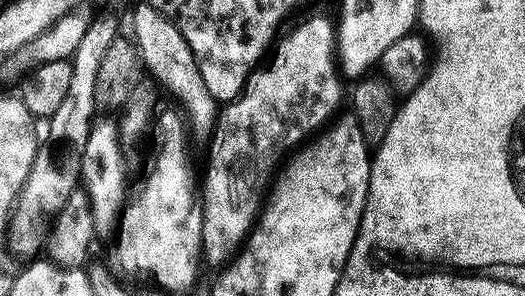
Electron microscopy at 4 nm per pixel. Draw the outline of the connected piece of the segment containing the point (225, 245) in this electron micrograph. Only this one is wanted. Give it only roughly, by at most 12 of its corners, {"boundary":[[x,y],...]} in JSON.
{"boundary":[[311,17],[216,122],[201,257],[226,266],[281,162],[345,97]]}

